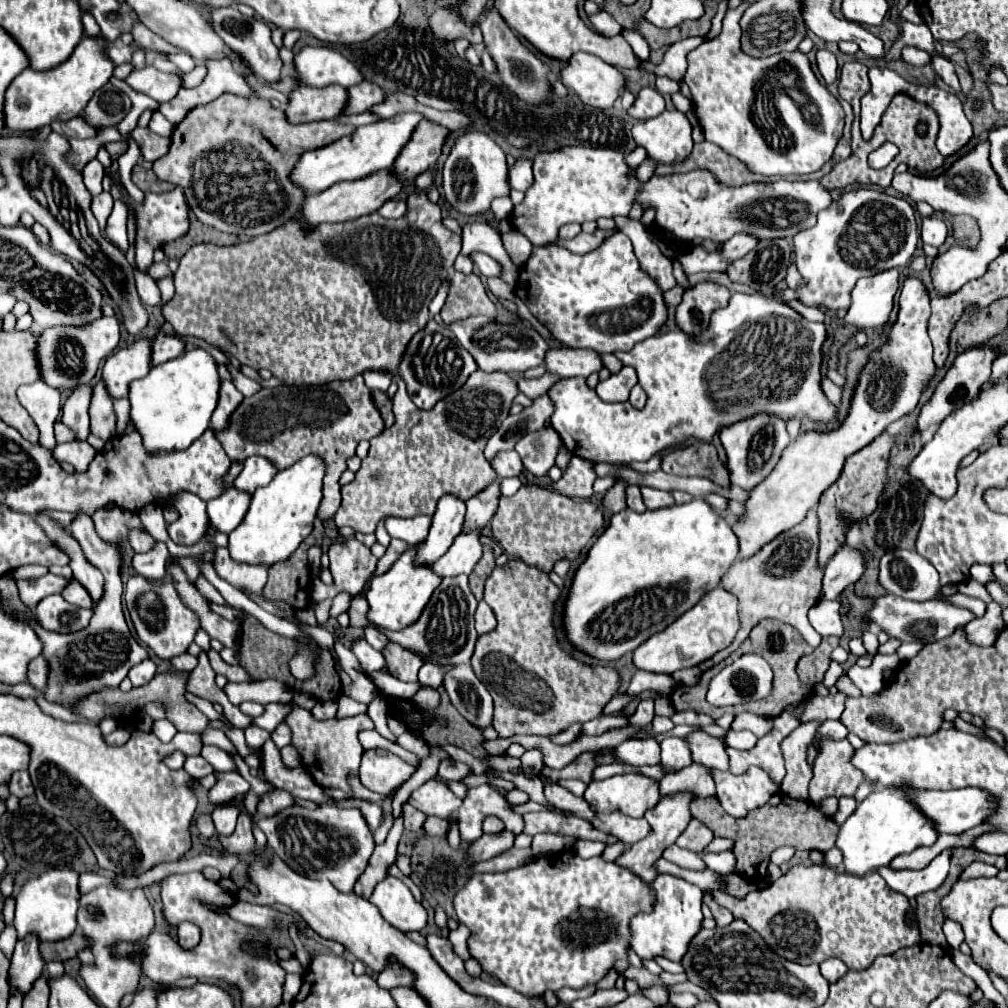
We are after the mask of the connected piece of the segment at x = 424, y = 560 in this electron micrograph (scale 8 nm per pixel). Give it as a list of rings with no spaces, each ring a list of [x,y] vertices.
[[[445,495],[437,503],[437,511],[431,519],[429,535],[417,545],[415,563],[417,565],[433,565],[443,553],[453,545],[455,537],[461,533],[465,515],[465,503],[453,495]]]

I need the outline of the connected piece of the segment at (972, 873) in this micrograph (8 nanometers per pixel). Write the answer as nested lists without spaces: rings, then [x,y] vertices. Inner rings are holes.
[[[971,863],[963,873],[961,873],[961,879],[967,881],[967,879],[975,879],[975,877],[995,877],[997,875],[997,869],[987,865],[987,863]]]

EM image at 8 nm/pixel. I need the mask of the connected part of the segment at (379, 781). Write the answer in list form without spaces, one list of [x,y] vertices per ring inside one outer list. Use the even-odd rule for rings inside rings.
[[[369,749],[363,753],[359,775],[361,783],[379,795],[389,795],[397,785],[405,783],[415,773],[415,767],[403,761],[389,749]]]

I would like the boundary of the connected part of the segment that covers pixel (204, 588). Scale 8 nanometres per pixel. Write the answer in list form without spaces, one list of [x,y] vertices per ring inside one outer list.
[[[199,577],[197,579],[197,589],[200,593],[203,593],[211,603],[219,603],[219,605],[223,605],[225,603],[225,599],[221,595],[219,595],[219,591],[205,579],[205,577]]]

